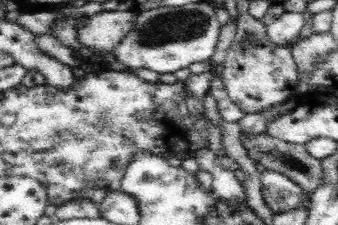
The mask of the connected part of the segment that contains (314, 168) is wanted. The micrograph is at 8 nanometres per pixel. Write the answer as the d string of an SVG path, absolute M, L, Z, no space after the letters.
M239 128L239 143L244 146L246 154L255 165L261 165L265 171L276 171L295 182L303 191L311 192L320 180L320 160L311 157L304 145L295 145L277 139L269 135L266 131L256 134L245 134Z

